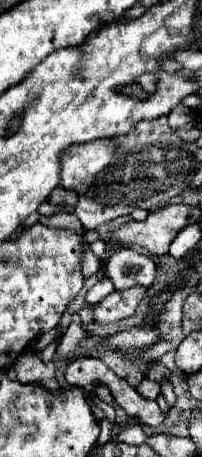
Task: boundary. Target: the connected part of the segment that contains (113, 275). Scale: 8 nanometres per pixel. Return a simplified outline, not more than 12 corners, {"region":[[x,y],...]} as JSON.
{"region":[[91,243],[109,253],[105,275],[117,291],[153,285],[157,265],[129,247]]}

